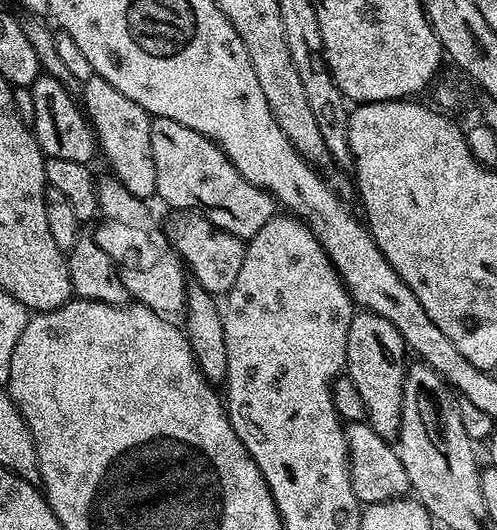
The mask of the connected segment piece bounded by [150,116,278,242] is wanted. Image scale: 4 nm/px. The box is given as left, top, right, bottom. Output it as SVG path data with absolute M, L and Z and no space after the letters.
M161 116L153 119L150 126L150 150L154 154L154 170L156 171L156 196L164 199L168 203L169 209L184 209L186 211L200 212L213 226L222 232L229 232L236 235L242 241L251 240L254 234L258 234L258 230L262 230L262 226L266 226L266 222L270 222L270 218L277 215L278 205L274 197L272 197L265 188L254 186L250 182L246 182L246 178L242 178L242 174L238 174L235 166L228 161L228 155L216 145L210 138L206 138L202 134L198 134L198 130L190 130L190 126L182 126L182 122L170 122L170 118L162 118Z

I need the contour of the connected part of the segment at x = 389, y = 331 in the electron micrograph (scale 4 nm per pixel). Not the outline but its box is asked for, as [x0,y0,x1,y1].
[346,311,406,440]

